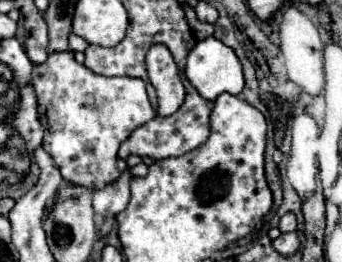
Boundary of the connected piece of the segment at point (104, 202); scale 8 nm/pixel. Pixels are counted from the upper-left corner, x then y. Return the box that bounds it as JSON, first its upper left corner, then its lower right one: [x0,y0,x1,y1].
[92,159,130,219]

